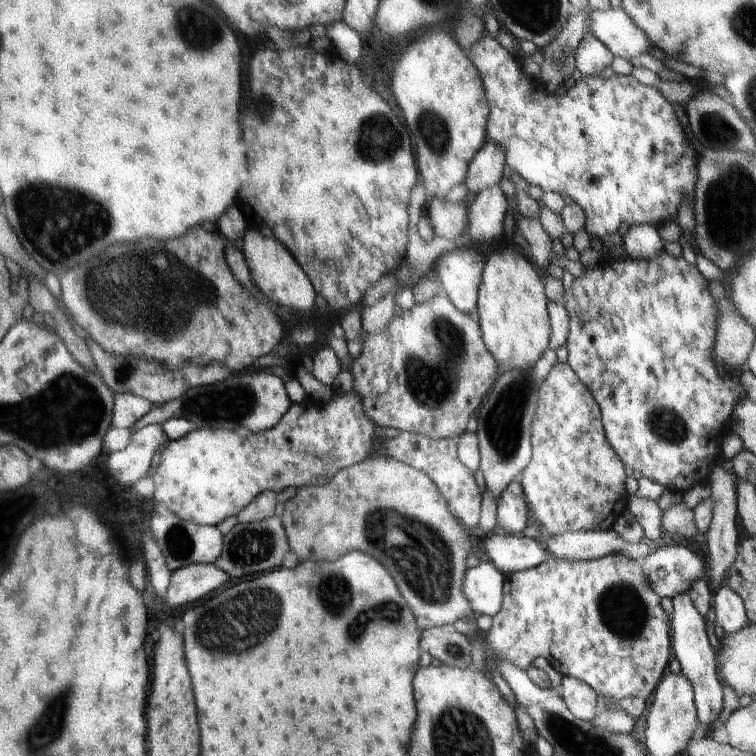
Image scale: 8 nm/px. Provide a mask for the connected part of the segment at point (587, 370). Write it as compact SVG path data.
M665 250L660 251L660 254L650 260L636 260L630 256L625 256L622 259L606 257L598 265L585 267L585 270L574 278L572 286L565 289L562 303L569 314L569 333L565 344L569 354L568 364L572 367L578 380L586 385L592 398L598 403L608 442L612 445L620 460L626 466L630 466L632 470L642 472L644 477L680 493L696 485L697 481L700 482L700 479L704 476L710 475L710 467L715 464L716 455L721 452L721 438L724 436L724 432L728 431L728 428L723 424L727 417L733 414L733 408L741 401L741 398L746 397L746 393L739 383L740 369L734 373L727 371L728 379L722 380L720 372L711 359L717 333L717 318L720 312L719 301L712 297L708 289L708 280L704 278L696 266L688 263L682 256L675 258L666 253Z

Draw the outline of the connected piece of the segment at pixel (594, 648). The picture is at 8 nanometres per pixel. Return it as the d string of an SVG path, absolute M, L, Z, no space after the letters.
M612 553L593 561L569 561L548 555L534 568L505 577L503 603L493 616L487 643L500 662L511 660L528 669L531 660L544 657L561 675L576 677L600 698L640 697L652 695L659 680L670 670L672 640L669 616L660 605L640 562L624 553Z

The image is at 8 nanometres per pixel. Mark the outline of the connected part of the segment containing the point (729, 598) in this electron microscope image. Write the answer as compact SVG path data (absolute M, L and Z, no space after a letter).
M728 585L717 590L712 608L712 620L715 624L720 624L726 634L736 632L749 623L742 597Z

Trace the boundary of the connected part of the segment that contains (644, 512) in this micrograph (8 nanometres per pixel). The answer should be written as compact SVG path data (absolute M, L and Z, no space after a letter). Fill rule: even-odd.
M632 497L626 508L638 520L642 526L645 536L650 540L658 540L663 536L662 526L663 511L658 507L658 503L646 497Z

